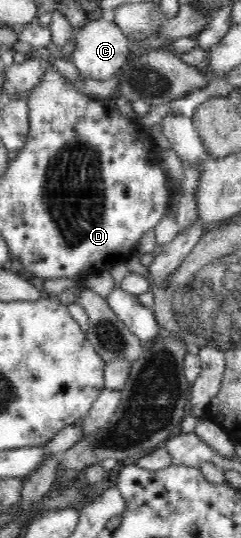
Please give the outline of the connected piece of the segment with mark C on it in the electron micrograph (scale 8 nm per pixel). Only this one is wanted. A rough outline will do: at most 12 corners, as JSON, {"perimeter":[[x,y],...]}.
{"perimeter":[[114,21],[75,33],[72,63],[87,79],[109,80],[131,43]]}

